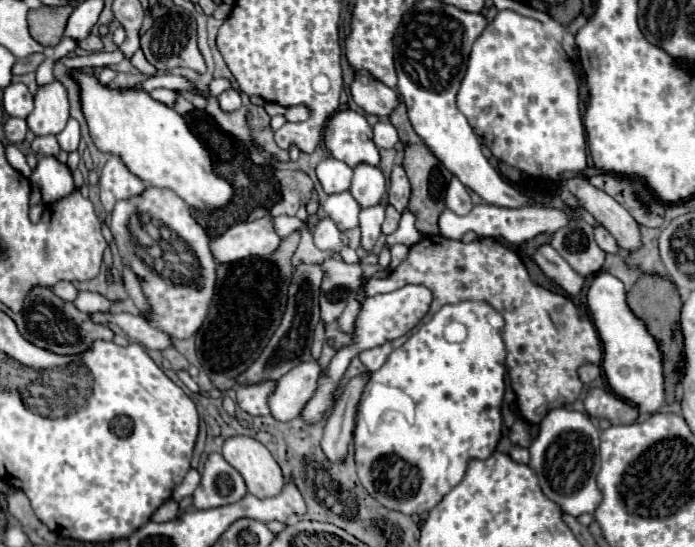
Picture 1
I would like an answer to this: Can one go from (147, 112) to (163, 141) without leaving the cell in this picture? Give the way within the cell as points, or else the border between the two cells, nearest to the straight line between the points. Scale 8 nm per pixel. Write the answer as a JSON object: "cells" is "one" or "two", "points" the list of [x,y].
{"cells":"one","points":[[151,128]]}

